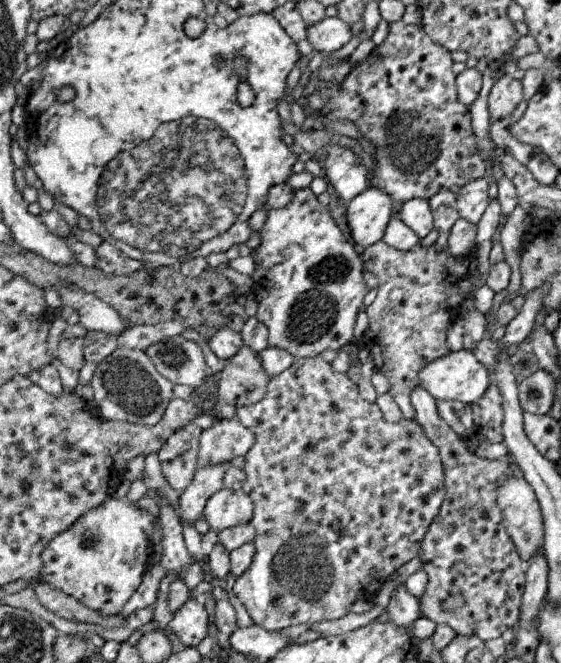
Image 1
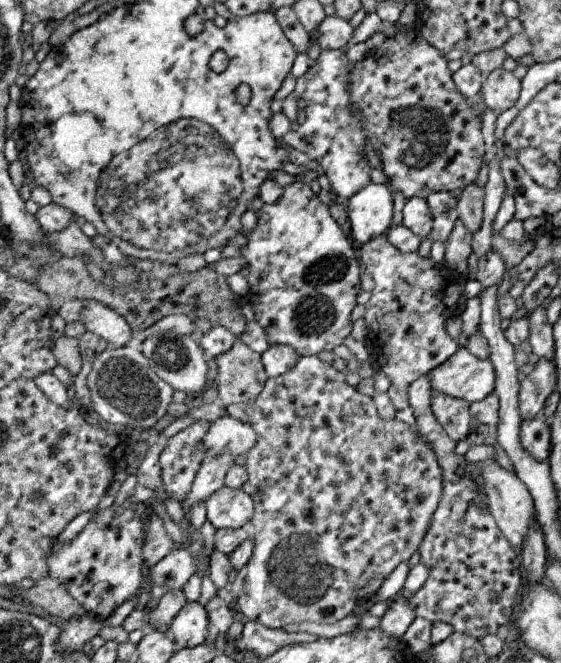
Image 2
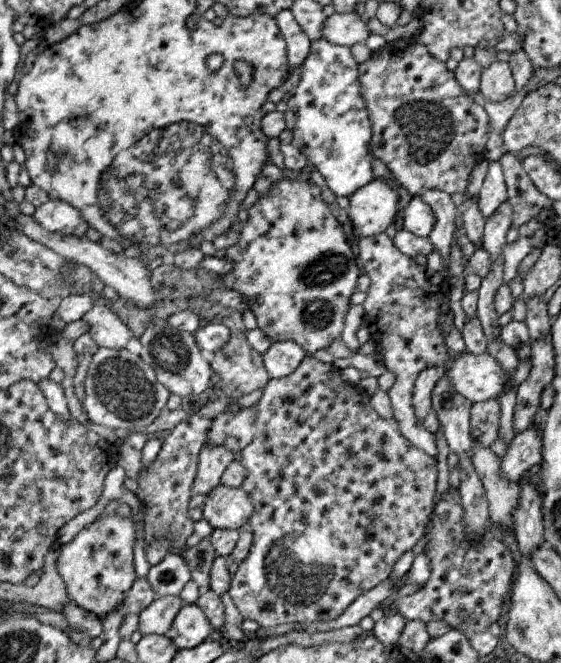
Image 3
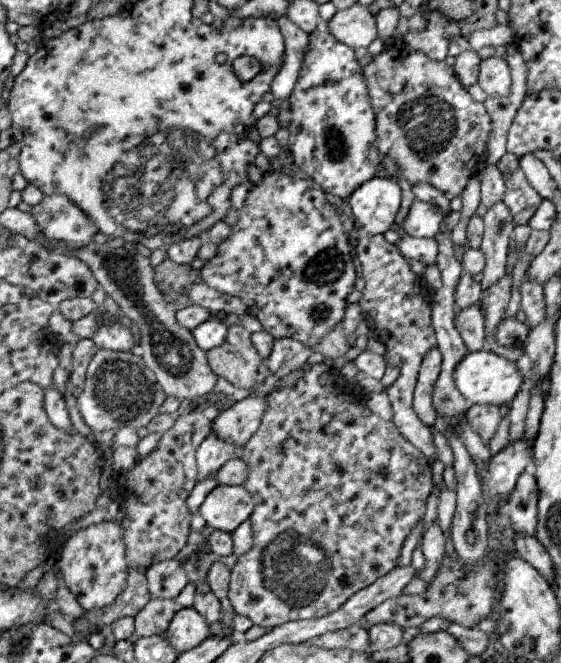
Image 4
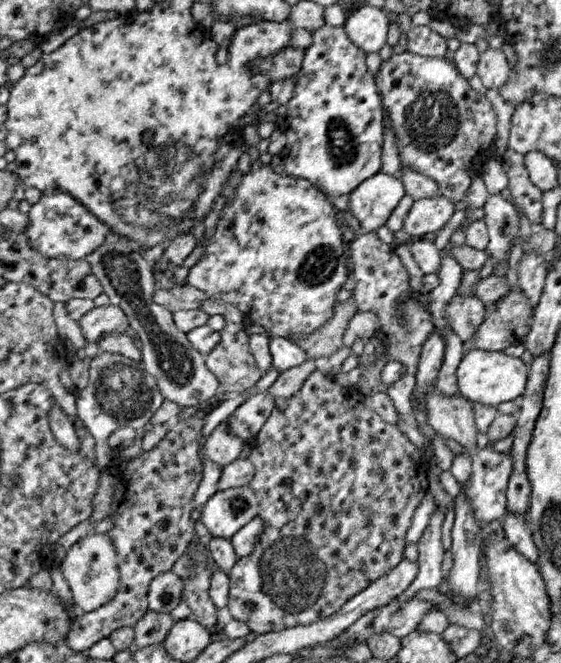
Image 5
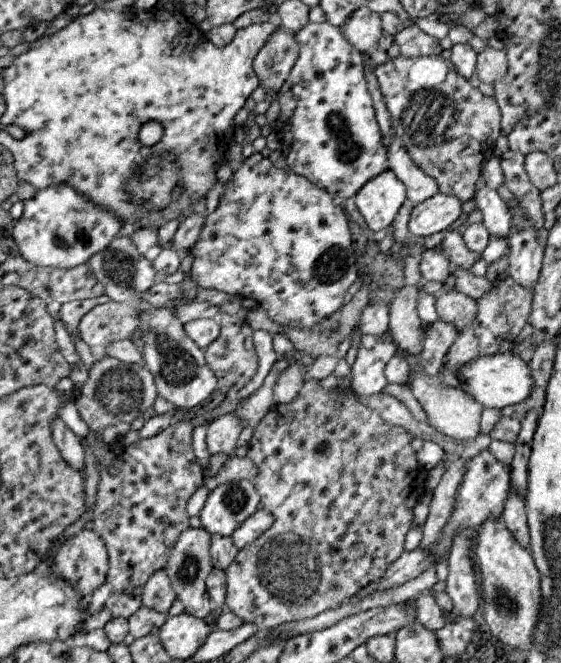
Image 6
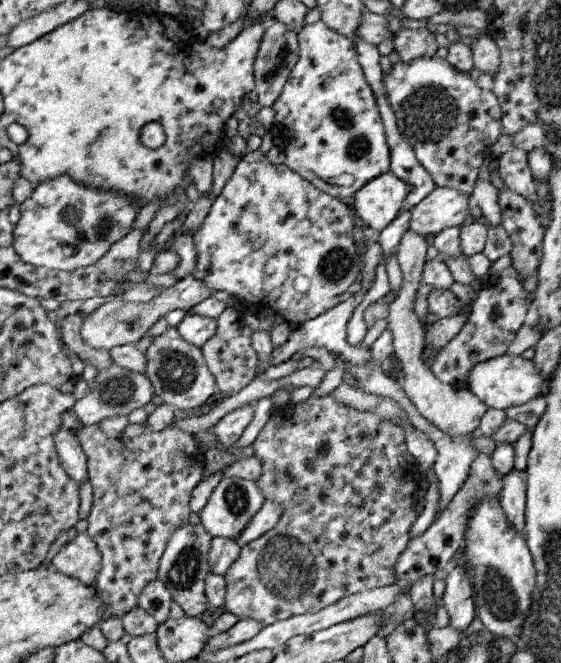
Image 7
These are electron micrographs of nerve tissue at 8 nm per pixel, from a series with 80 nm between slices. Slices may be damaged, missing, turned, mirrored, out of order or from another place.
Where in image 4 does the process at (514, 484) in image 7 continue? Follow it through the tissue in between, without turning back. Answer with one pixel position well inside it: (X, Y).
(528, 548)

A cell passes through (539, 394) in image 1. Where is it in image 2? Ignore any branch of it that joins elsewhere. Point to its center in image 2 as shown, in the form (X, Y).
(533, 393)

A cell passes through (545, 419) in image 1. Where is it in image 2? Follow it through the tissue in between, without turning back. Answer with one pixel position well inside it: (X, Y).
(536, 434)

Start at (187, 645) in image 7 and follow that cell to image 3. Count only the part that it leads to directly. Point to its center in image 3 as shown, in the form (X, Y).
(191, 628)

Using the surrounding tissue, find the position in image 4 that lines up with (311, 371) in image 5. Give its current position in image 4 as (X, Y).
(312, 371)

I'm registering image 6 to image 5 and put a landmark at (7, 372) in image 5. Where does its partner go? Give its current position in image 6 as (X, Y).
(6, 373)

